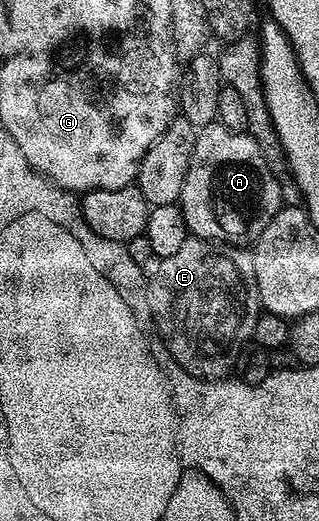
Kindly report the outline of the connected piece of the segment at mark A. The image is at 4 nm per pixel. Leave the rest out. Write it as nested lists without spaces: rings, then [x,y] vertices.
[[[218,123],[204,125],[195,134],[195,146],[185,175],[183,190],[177,202],[185,215],[185,223],[190,236],[203,237],[206,241],[224,243],[242,242],[242,237],[251,229],[250,236],[257,238],[280,209],[284,208],[283,188],[277,183],[272,166],[267,164],[261,147],[246,133],[229,131],[229,127]]]

